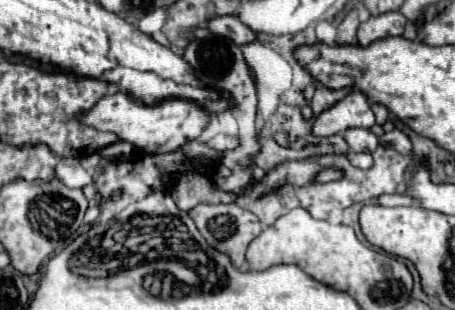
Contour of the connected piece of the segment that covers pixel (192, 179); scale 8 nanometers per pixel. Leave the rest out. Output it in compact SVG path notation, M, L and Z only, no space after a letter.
M186 173L174 187L172 199L176 201L178 209L190 211L198 203L234 203L238 195L218 189L200 173Z

